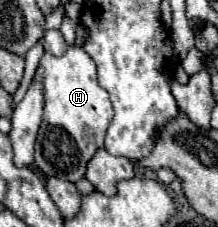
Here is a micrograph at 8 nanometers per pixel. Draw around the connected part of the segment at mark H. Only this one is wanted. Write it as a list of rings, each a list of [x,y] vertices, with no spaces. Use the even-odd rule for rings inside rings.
[[[70,45],[62,57],[44,53],[36,69],[36,77],[44,81],[44,119],[36,137],[34,163],[44,175],[54,175],[76,183],[84,177],[86,163],[98,147],[104,145],[106,129],[112,121],[112,103],[108,93],[98,85],[94,61],[76,45]],[[68,135],[74,139],[78,151],[68,151]]]

